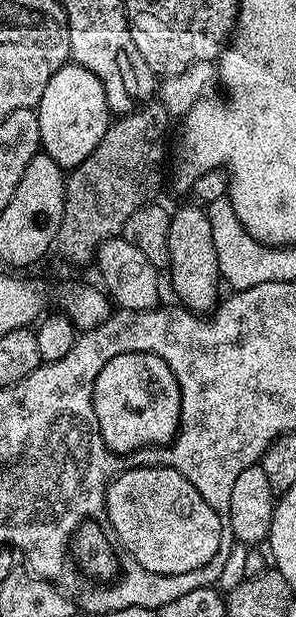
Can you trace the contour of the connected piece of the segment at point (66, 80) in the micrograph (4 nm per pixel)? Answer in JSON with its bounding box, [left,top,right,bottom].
[36,63,110,171]

